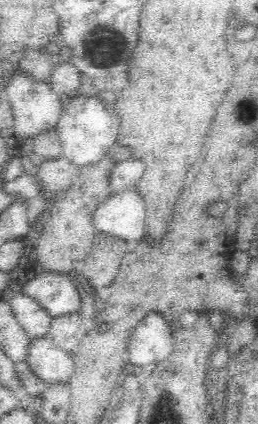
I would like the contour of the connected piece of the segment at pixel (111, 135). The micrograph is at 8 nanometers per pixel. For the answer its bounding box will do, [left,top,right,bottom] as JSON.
[55,97,118,165]

